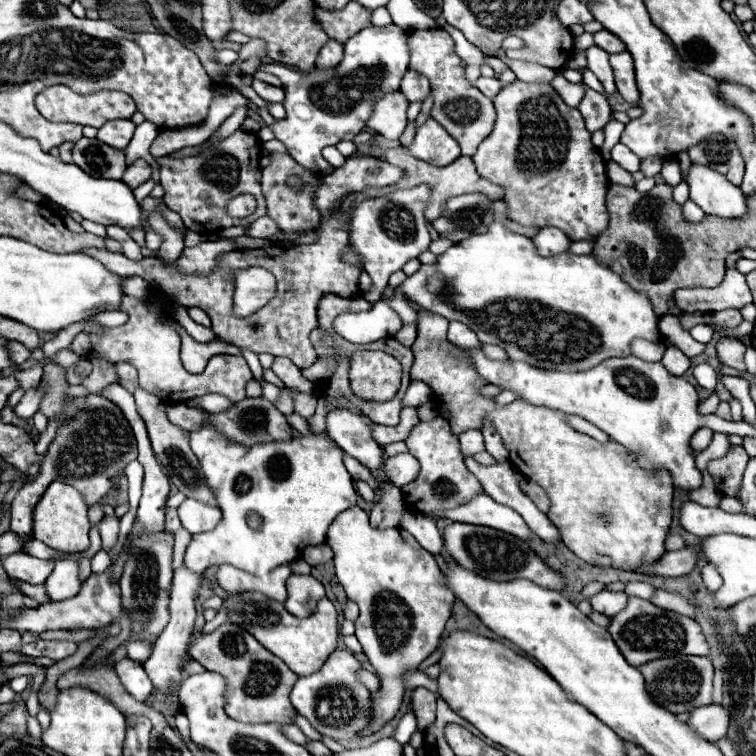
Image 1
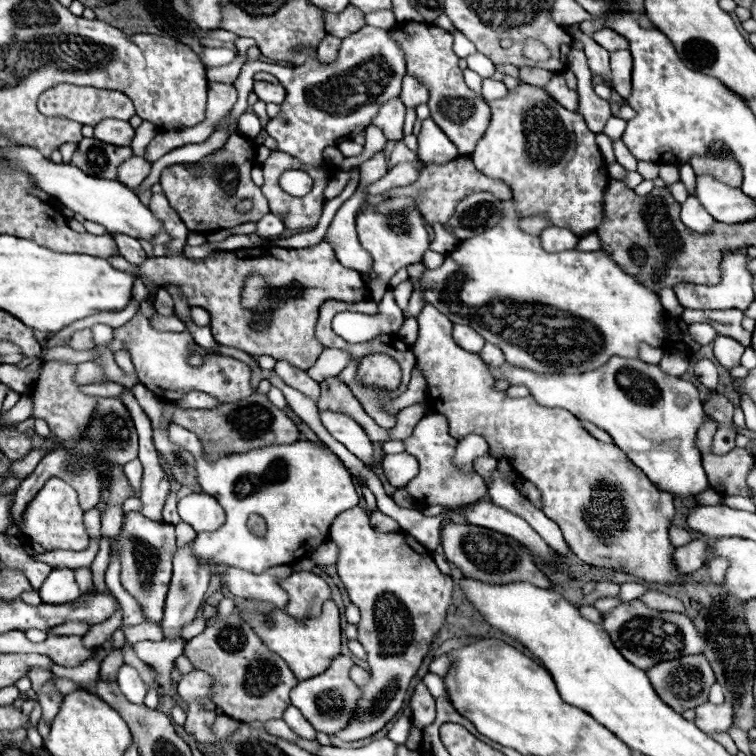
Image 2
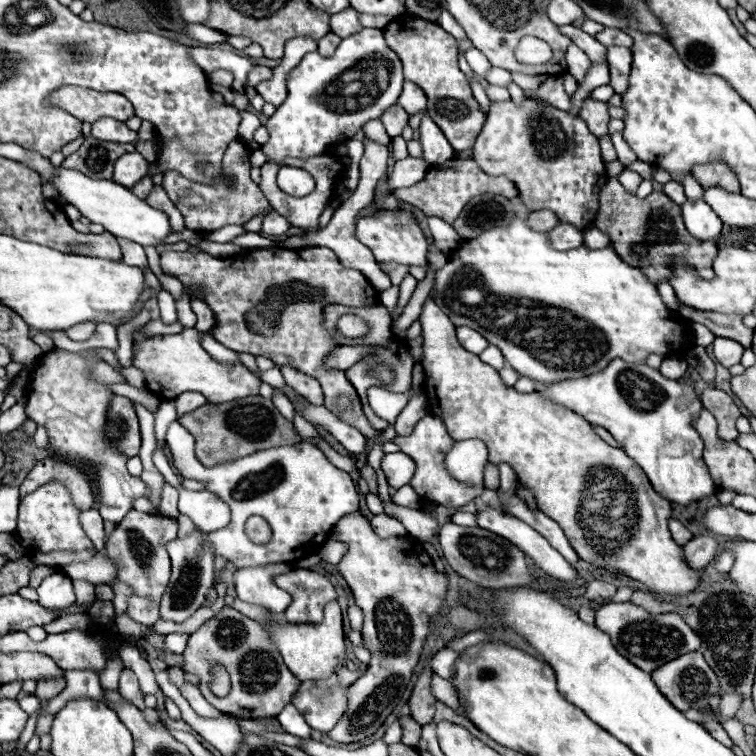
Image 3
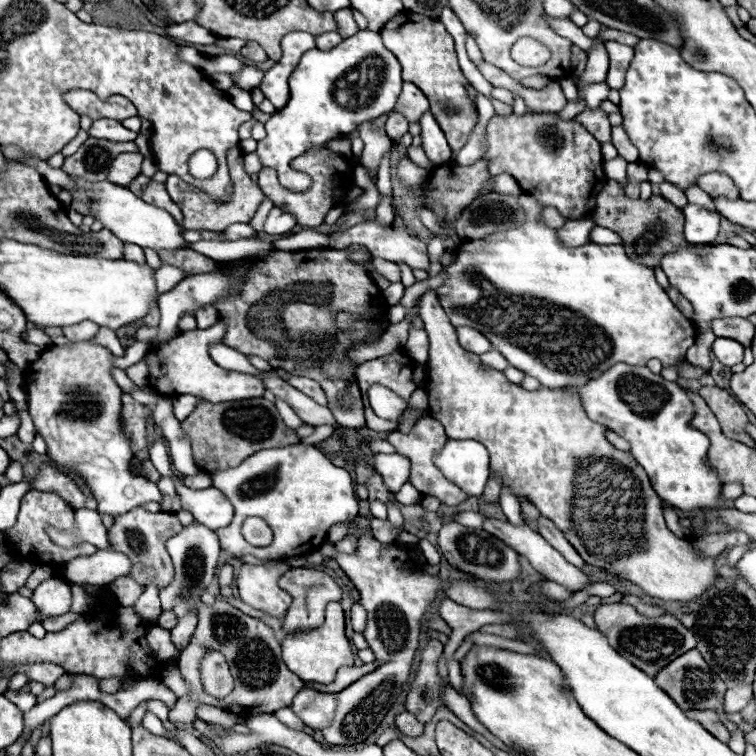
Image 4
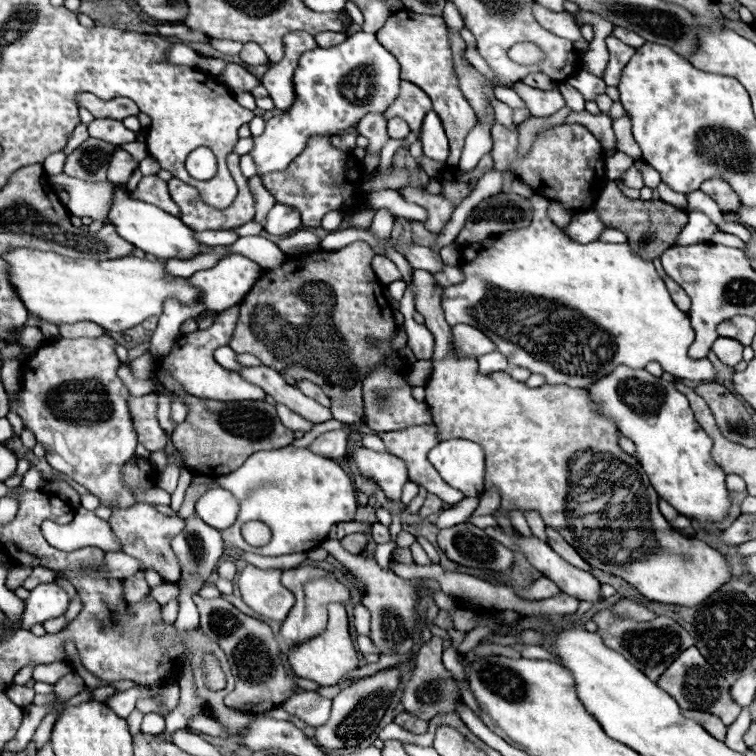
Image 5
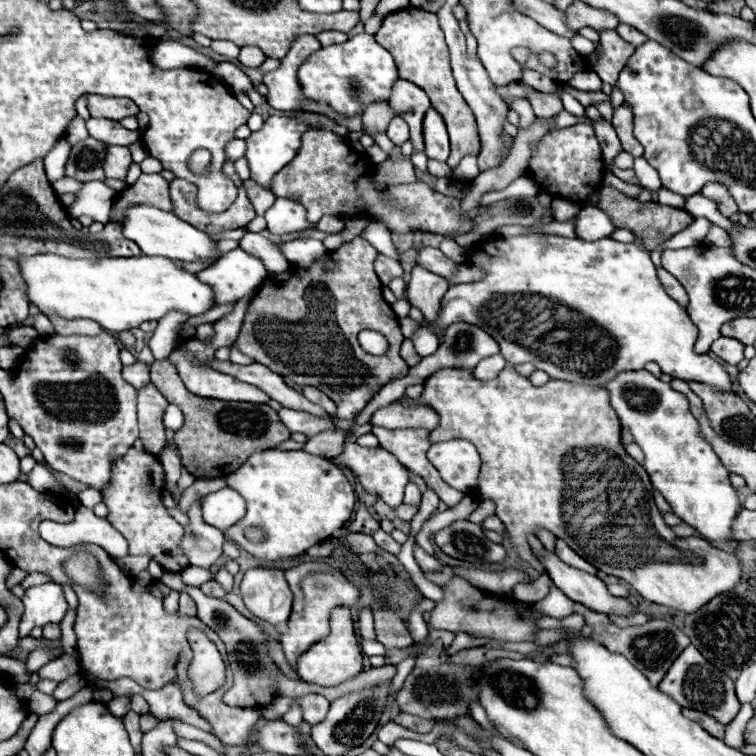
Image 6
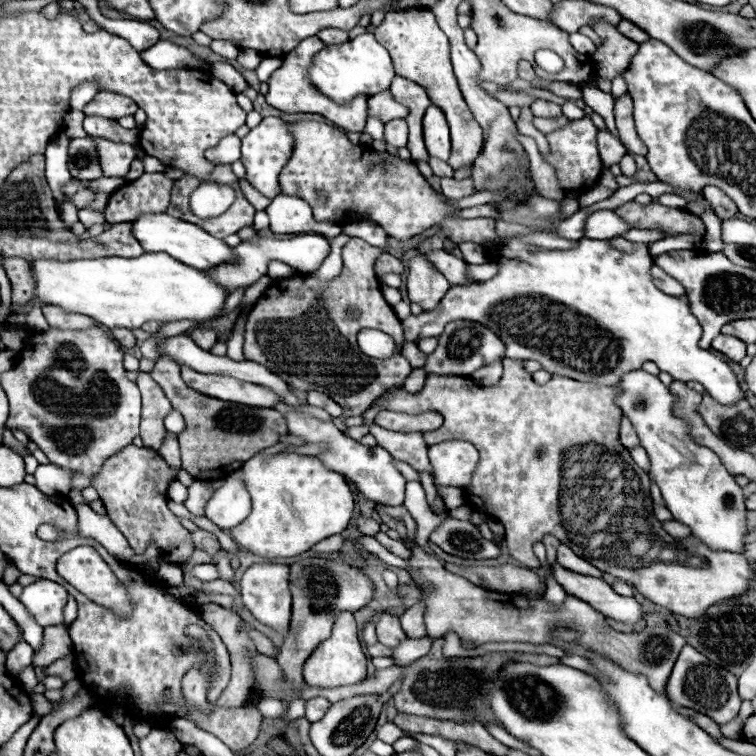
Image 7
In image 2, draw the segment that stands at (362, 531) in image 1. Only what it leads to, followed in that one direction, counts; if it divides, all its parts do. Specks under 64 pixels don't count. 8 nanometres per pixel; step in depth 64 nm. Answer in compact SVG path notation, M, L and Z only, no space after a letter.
M352 508L348 512L342 512L334 524L330 526L330 540L338 544L340 556L338 556L338 576L346 586L346 592L360 608L362 620L358 624L358 640L368 652L368 664L370 664L370 680L366 686L360 688L360 698L356 704L356 718L352 718L350 726L344 726L344 730L338 730L334 736L352 742L372 736L374 732L382 730L384 724L402 708L404 694L408 690L408 684L412 676L416 674L422 658L426 656L432 638L440 630L446 618L446 610L452 600L452 580L450 576L442 574L438 566L432 560L432 554L420 546L412 536L404 532L396 534L380 534L370 526L368 514L362 508Z

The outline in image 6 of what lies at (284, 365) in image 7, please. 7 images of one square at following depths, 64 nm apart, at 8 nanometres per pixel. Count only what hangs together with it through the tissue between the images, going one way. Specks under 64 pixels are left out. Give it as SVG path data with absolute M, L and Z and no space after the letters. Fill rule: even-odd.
M358 236L332 254L336 266L330 272L324 270L324 256L310 268L290 266L284 274L270 274L252 298L236 340L240 352L268 366L272 372L286 376L298 386L314 386L328 394L338 406L336 418L340 420L356 418L370 402L370 396L386 382L408 374L408 364L400 358L404 336L398 318L382 298L382 284L372 268L376 256L378 252ZM266 318L272 328L266 328ZM276 320L298 322L304 328L334 330L276 330ZM360 330L382 332L390 342L388 352L384 356L366 354L356 338Z

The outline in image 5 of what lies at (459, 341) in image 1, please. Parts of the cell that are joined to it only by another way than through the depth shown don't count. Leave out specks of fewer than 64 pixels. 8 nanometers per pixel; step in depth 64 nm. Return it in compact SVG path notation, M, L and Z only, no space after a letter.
M468 324L452 326L452 348L458 356L470 356L470 358L480 358L496 350L494 342L488 336L484 336L484 332Z

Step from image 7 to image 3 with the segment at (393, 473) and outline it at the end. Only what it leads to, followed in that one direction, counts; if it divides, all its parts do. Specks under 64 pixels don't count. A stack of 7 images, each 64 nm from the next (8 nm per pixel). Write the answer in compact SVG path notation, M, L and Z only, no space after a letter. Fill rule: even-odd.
M274 390L274 396L272 396L272 400L274 400L274 404L276 404L276 408L280 410L280 414L284 414L284 418L288 420L288 422L294 422L294 406L292 406L292 402L284 396L284 394L280 394L280 392L276 392ZM400 452L384 454L380 460L380 470L384 472L388 480L388 486L398 490L400 486L406 486L410 482L414 474L414 462L406 454L400 454Z

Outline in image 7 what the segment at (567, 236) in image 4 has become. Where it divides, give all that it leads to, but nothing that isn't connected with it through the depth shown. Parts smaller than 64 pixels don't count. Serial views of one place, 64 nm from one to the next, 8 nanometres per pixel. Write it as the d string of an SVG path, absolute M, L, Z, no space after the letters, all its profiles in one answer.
M598 210L586 220L586 238L608 240L628 230L632 230L632 226L626 220L622 220L614 210Z

